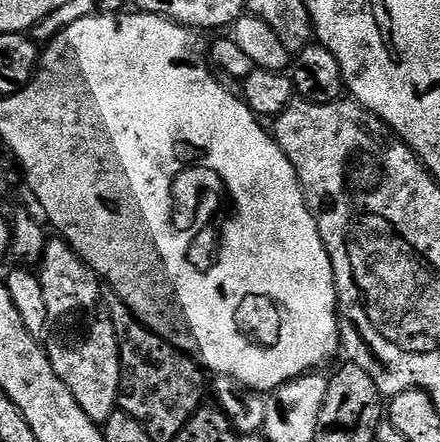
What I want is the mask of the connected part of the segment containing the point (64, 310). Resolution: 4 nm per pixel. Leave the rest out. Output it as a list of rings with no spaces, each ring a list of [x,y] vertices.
[[[52,238],[44,246],[44,254],[38,261],[38,274],[42,293],[46,293],[46,309],[48,310],[48,321],[51,334],[56,334],[56,343],[47,344],[46,350],[48,360],[58,373],[58,377],[70,389],[74,401],[97,425],[102,425],[118,409],[120,401],[120,380],[122,368],[120,366],[120,345],[122,342],[121,332],[116,331],[116,323],[112,320],[112,311],[104,300],[105,284],[99,275],[92,270],[92,267],[81,260],[77,251],[66,246],[61,238]]]

